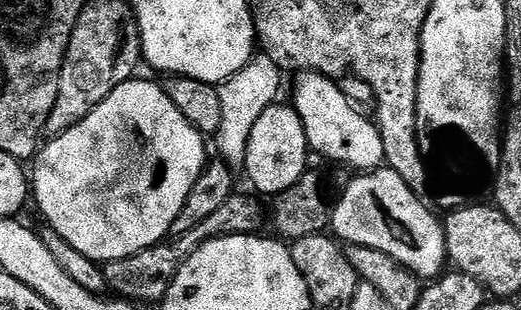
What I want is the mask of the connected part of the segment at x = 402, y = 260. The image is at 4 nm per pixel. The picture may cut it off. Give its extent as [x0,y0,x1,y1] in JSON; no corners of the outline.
[332,165,449,281]

